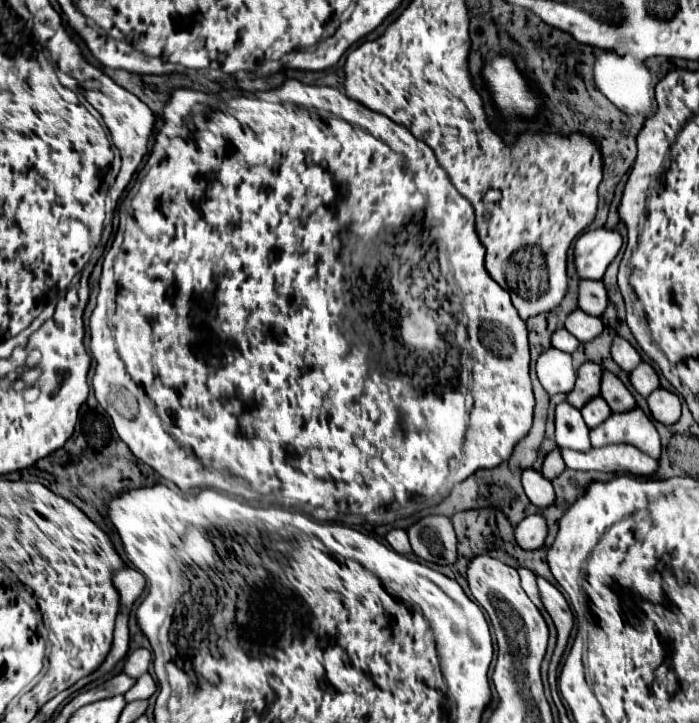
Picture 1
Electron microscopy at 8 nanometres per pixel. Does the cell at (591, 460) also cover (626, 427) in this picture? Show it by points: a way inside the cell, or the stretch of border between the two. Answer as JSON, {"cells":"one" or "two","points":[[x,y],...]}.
{"cells":"two","points":[[592,447],[600,448],[611,444],[629,443],[639,448],[639,450],[645,452],[645,454],[651,455],[651,458],[657,460]]}

